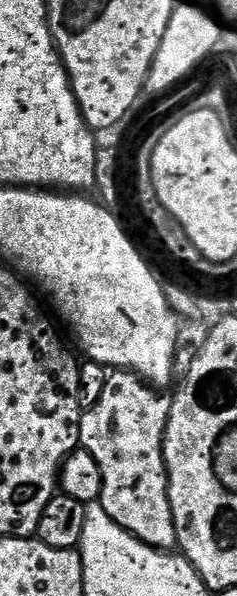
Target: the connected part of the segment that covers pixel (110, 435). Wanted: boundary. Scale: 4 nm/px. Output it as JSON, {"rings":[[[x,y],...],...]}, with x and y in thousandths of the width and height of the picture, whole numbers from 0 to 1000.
{"rings":[[[553,622],[477,624],[430,656],[430,669],[414,669],[414,676],[397,676],[397,683],[350,688],[338,701],[338,747],[380,763],[397,763],[397,777],[414,777],[414,790],[430,790],[430,824],[422,826],[418,842],[422,849],[447,857],[447,864],[464,864],[464,871],[481,871],[481,878],[498,878],[498,884],[549,891],[549,898],[565,898],[599,911],[616,911],[654,921],[726,924],[747,919],[743,886],[734,884],[717,831],[709,829],[709,785],[692,780],[692,725],[709,715],[709,698],[726,688],[726,666],[709,663],[688,666],[675,659],[688,658],[662,656],[637,644],[612,643]]]}

